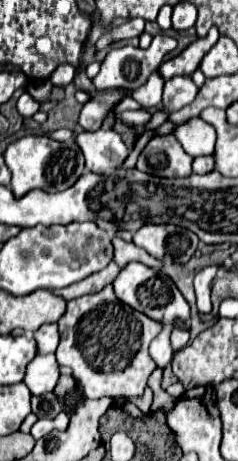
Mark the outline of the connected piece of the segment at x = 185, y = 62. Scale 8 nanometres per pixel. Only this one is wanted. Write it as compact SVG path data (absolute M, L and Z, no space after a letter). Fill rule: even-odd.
M211 28L205 38L197 38L179 56L175 56L171 60L165 60L159 66L161 76L165 80L169 80L173 76L191 76L199 68L203 56L215 46L217 40L219 40L219 32L217 32L217 28Z

